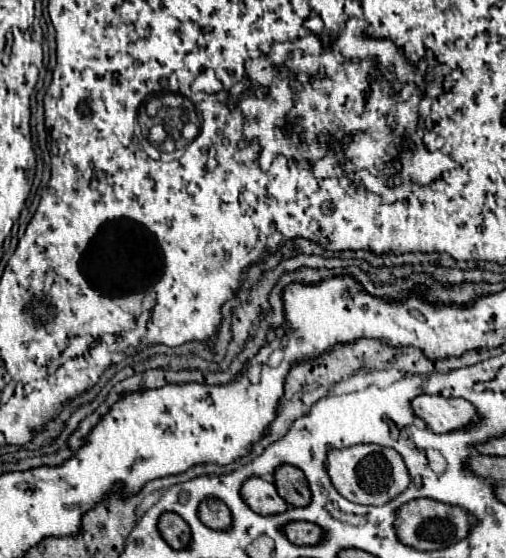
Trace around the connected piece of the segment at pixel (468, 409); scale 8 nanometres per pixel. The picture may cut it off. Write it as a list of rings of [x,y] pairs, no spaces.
[[[418,395],[412,401],[416,417],[424,419],[434,433],[450,433],[480,421],[476,407],[466,399],[446,399],[440,395]]]

